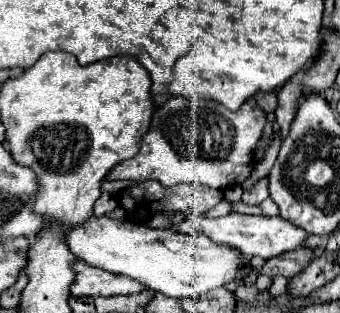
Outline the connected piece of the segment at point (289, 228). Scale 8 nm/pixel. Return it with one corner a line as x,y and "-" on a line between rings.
228,214
224,218
207,218
204,216
190,217
180,222
178,226
174,226
174,230
184,234
190,234
191,230
202,232
208,238
212,238
216,244
226,244
226,246
234,246
238,248
244,256
248,258
262,258
262,260
270,260
274,256
280,256
284,252
292,252
304,246
308,232
304,232
304,228
296,228
296,224
284,220
282,216
248,216
248,214

